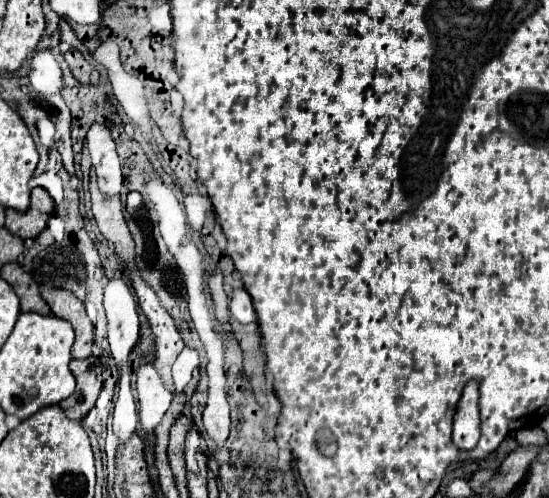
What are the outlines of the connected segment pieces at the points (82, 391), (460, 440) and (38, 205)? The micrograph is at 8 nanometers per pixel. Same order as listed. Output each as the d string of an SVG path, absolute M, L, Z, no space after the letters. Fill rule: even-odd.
M90 356L84 360L72 360L70 370L76 376L76 390L72 396L60 402L60 408L72 420L82 420L90 408L96 404L96 398L102 388L102 364L100 358Z
M470 382L458 402L452 426L452 440L461 450L473 449L481 436L478 384Z
M36 186L32 190L30 206L26 212L6 208L6 228L20 238L36 238L46 228L46 222L52 216L52 212L54 200L44 188Z

